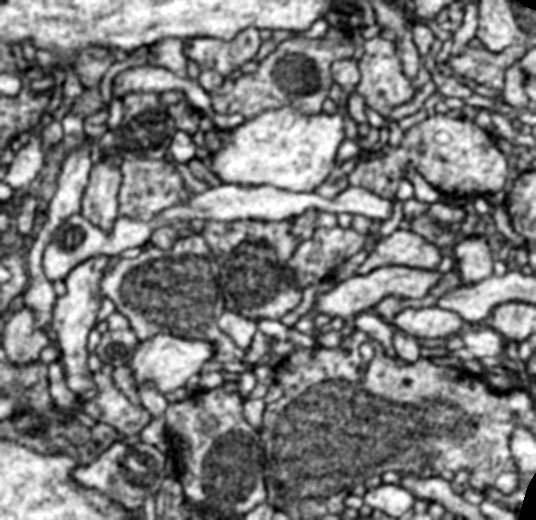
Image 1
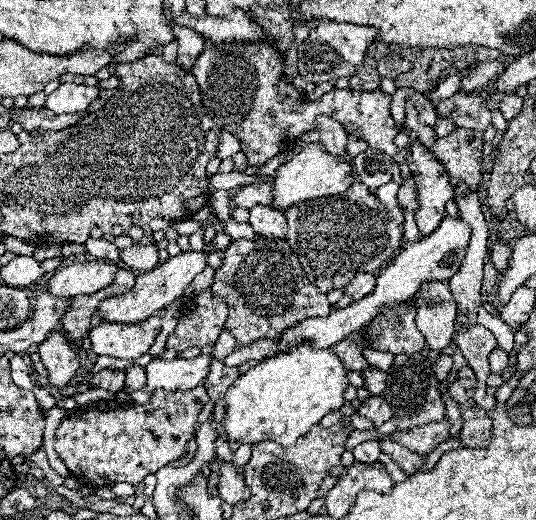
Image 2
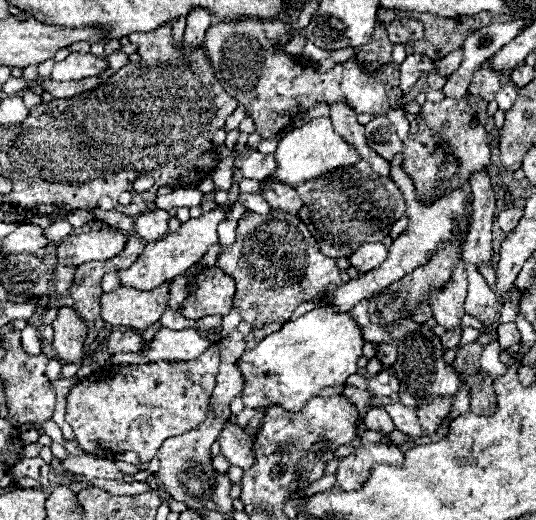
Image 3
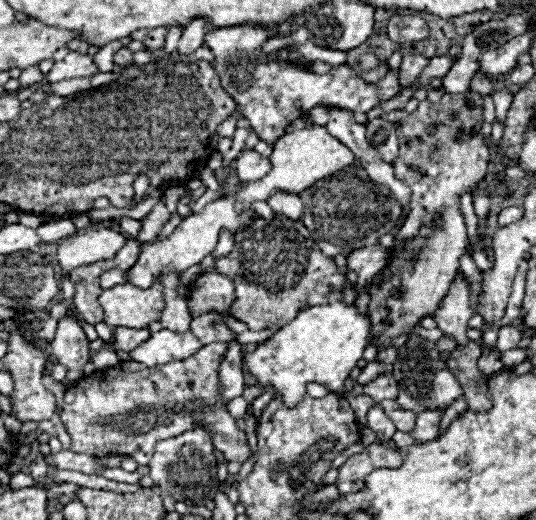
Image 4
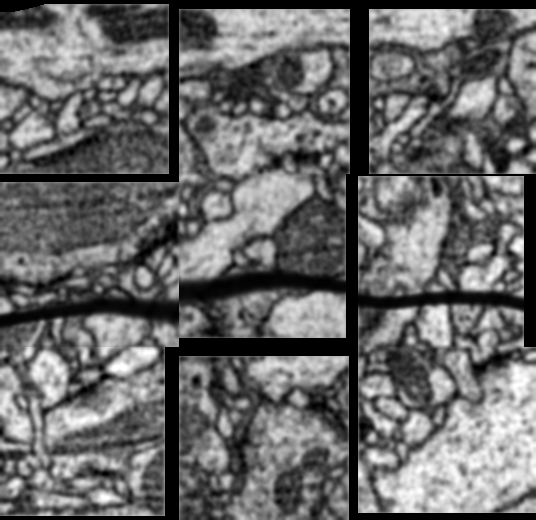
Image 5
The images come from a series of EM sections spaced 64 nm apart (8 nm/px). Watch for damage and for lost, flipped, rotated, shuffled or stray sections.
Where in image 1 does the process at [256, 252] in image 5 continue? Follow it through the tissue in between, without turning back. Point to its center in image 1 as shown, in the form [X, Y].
[240, 329]

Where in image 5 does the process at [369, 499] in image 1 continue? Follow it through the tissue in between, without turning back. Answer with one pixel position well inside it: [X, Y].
[35, 130]

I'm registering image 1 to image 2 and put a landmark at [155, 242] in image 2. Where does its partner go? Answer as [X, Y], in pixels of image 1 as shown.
[352, 337]

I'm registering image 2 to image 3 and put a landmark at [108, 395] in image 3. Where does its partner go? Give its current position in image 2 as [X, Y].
[97, 427]

